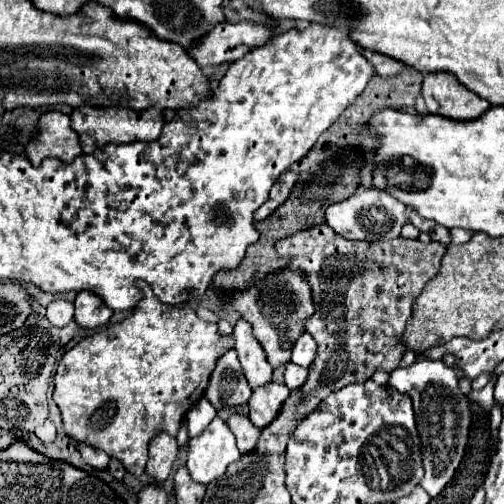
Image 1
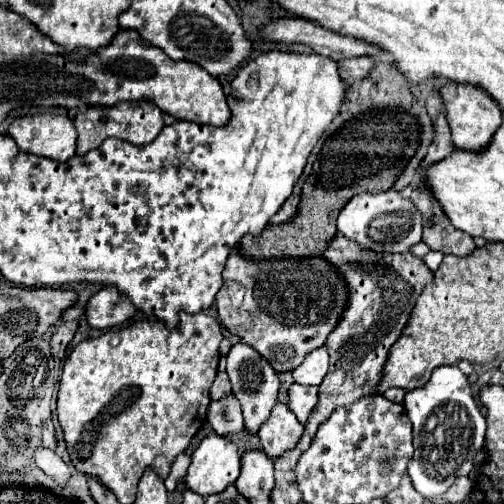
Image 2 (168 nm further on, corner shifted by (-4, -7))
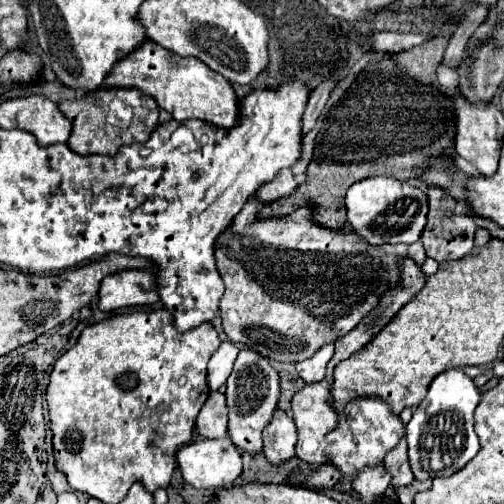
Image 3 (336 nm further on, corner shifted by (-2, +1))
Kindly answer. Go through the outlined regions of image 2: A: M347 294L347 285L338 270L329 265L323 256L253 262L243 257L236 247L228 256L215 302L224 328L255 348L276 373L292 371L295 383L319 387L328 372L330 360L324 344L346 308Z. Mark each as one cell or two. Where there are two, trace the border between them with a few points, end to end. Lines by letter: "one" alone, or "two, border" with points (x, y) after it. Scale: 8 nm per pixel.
A: two, border (323, 347), (320, 346), (312, 350), (292, 371)

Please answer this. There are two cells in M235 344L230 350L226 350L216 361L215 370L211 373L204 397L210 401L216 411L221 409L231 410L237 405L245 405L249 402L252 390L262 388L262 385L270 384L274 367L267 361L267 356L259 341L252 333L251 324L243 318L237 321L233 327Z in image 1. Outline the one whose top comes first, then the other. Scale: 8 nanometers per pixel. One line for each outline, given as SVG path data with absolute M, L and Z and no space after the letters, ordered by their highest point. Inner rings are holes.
M243 318L239 319L233 327L232 335L235 340L232 348L236 351L248 388L254 390L262 388L262 385L270 384L274 367L269 364L265 350L255 339L251 324L248 324Z
M226 350L216 361L204 397L216 411L231 410L237 405L245 405L251 398L252 390L244 380L236 351Z

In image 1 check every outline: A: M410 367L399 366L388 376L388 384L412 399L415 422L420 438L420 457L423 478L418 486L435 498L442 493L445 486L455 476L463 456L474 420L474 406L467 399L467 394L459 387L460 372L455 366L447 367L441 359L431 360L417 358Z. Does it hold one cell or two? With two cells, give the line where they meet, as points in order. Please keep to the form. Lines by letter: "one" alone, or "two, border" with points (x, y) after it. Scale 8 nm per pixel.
A: one

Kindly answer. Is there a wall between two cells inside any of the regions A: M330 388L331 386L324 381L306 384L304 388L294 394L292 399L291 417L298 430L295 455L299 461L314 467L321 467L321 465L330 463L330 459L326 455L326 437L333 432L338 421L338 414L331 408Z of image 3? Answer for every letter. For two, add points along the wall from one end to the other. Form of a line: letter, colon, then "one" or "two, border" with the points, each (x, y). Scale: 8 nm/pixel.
A: one

